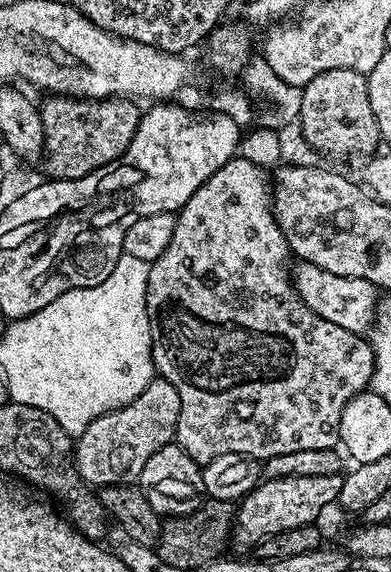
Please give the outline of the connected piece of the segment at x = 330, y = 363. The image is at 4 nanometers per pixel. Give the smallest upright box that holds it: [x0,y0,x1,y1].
[146,157,375,465]

